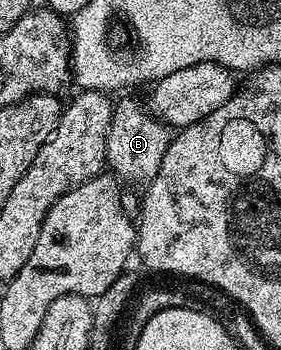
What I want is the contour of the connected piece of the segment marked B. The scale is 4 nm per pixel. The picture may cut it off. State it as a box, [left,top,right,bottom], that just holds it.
[106,99,171,185]

